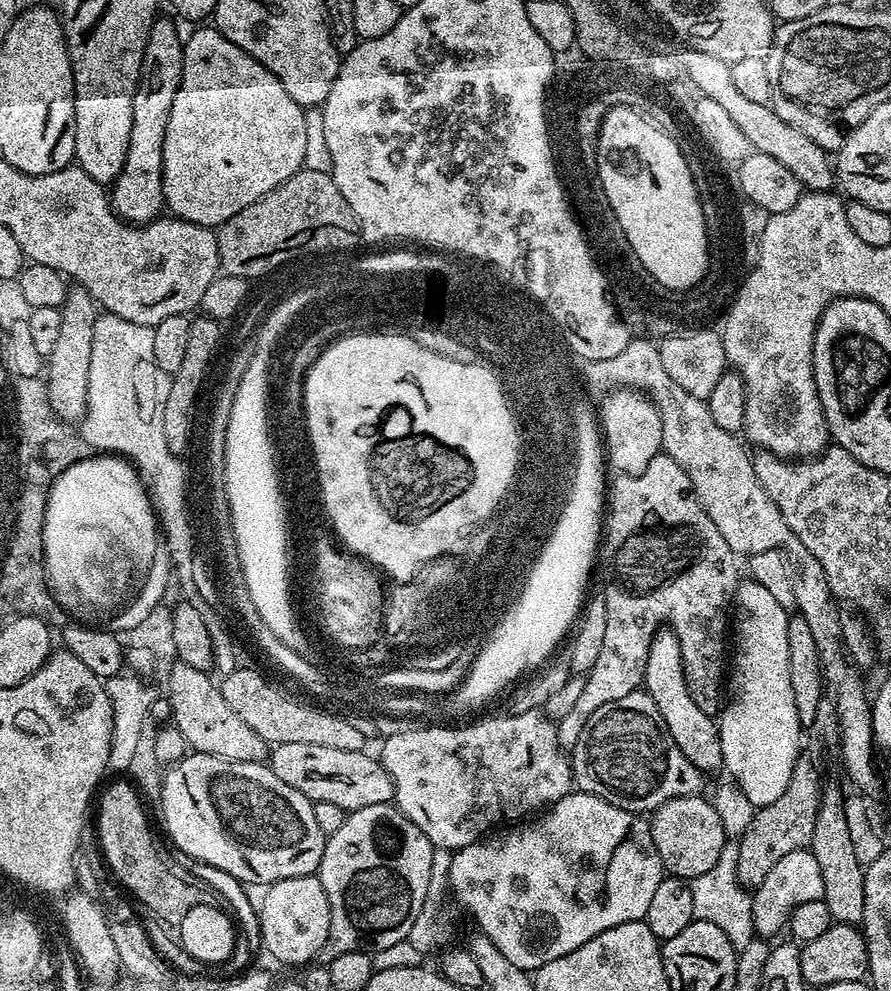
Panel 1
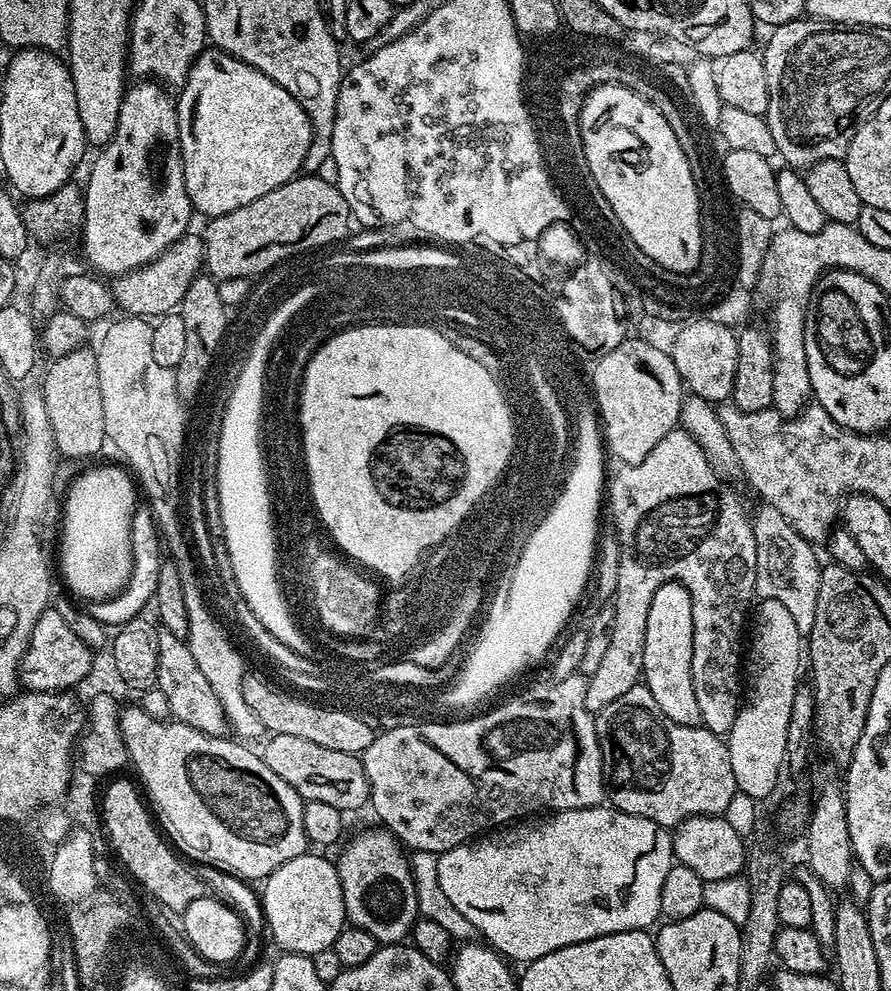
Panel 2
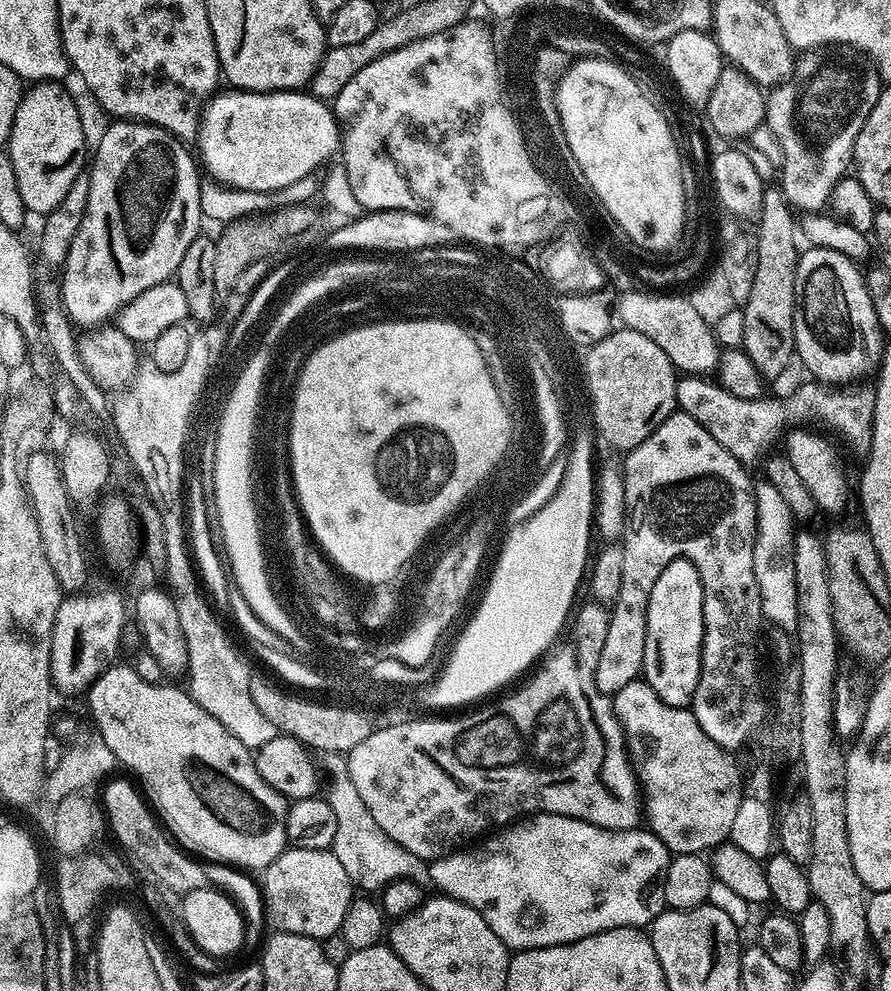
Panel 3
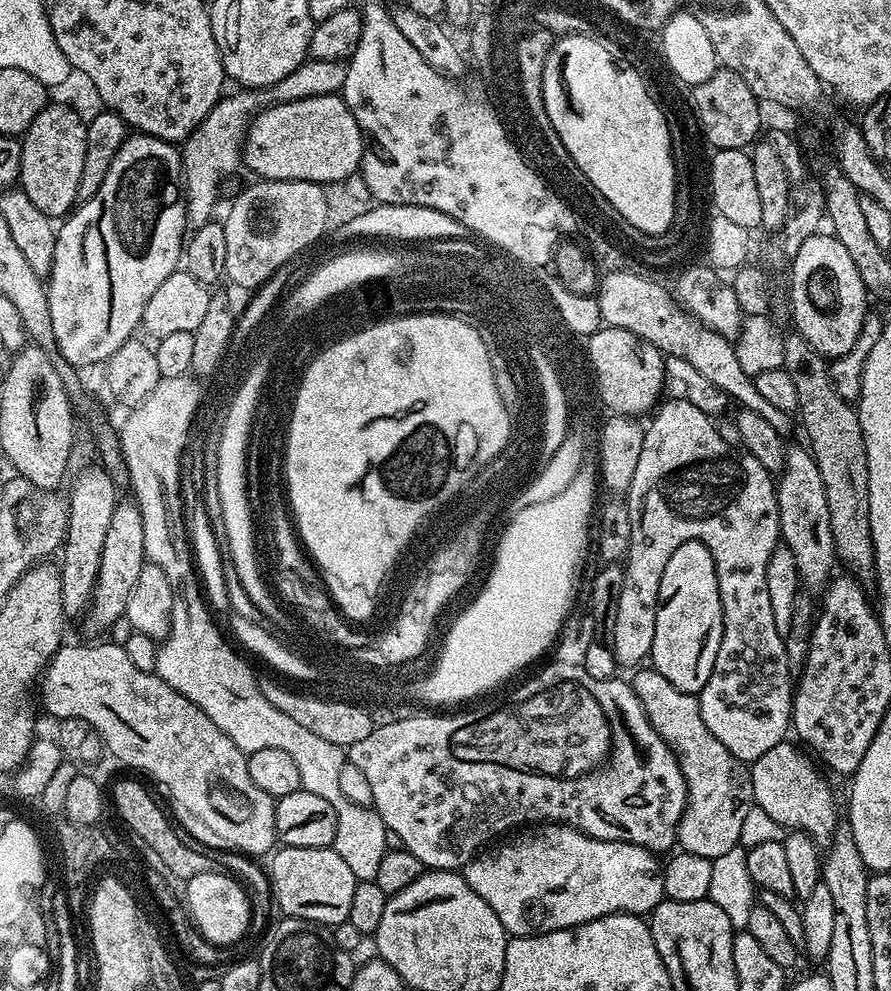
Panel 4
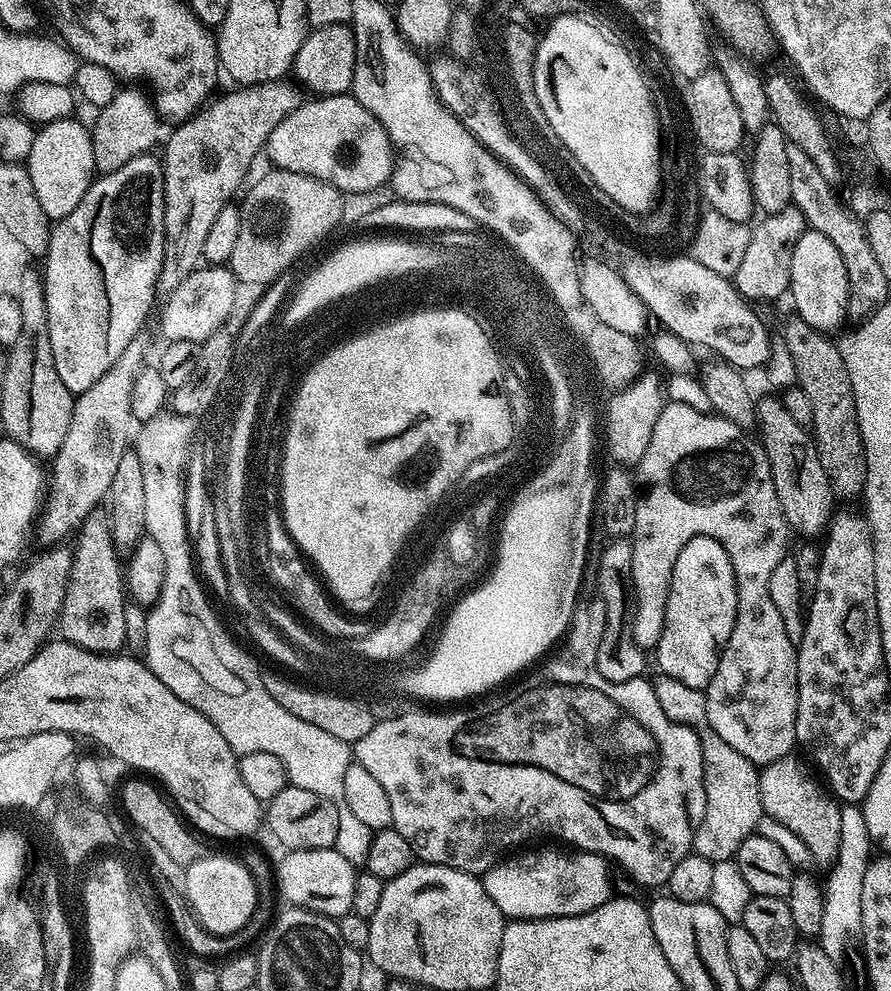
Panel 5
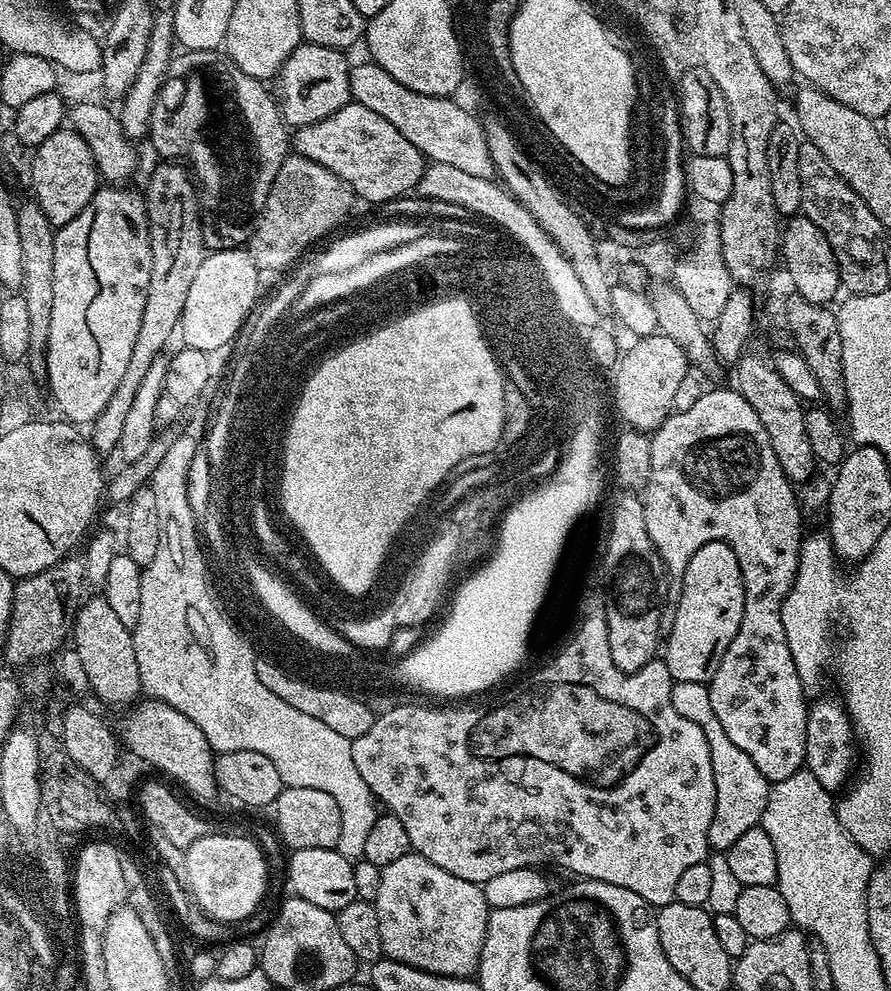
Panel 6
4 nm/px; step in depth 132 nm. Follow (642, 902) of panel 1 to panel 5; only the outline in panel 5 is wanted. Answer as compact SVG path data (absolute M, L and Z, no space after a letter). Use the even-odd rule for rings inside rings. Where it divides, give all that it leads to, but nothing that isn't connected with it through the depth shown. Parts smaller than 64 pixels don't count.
M552 846L541 847L544 848L541 852L524 850L509 855L483 873L486 893L509 921L577 916L613 899L612 880L608 877L610 864L603 856L579 850L569 851L569 856L559 856L548 847Z

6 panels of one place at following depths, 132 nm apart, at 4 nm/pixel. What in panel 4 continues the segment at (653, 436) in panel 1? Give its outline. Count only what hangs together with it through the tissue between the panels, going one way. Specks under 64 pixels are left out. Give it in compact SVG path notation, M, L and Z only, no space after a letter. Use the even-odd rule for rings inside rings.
M603 326L592 341L592 355L596 365L599 365L604 399L608 400L608 404L613 408L630 412L634 417L640 418L643 417L643 412L651 413L661 403L666 392L666 357L650 342L638 338L638 334L630 334L630 330Z

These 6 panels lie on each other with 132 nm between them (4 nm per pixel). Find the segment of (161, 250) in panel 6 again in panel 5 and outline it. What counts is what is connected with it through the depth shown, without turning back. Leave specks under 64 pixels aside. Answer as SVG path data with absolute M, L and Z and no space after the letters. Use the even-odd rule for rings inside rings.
M253 84L237 87L237 92L228 92L225 96L217 95L195 116L177 123L169 136L167 133L162 144L164 253L160 273L156 275L157 293L169 294L178 290L184 279L201 267L206 234L210 234L218 210L233 199L232 191L247 174L252 159L259 152L261 155L274 126L302 103L301 93L289 84ZM141 334L133 338L130 346L118 354L118 362L114 362L114 366L110 366L110 370L106 370L106 374L102 374L94 386L90 386L90 390L79 393L72 401L70 430L66 430L66 438L62 438L62 446L52 462L50 497L42 510L45 545L52 546L63 541L60 540L63 536L75 533L99 509L96 507L108 495L122 454L130 451L130 441L134 436L132 395L134 382L146 366L146 336Z

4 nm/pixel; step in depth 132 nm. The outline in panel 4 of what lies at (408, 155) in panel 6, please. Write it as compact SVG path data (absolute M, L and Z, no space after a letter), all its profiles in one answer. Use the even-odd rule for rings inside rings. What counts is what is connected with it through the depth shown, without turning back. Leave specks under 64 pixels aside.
M307 96L304 100L272 104L257 114L244 139L242 164L266 180L312 180L329 186L357 175L365 151L364 131L343 98Z

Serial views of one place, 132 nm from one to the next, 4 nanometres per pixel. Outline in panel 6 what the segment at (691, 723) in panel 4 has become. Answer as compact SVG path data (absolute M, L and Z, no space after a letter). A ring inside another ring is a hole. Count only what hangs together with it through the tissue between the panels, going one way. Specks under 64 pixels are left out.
M675 681L672 686L672 701L674 710L678 710L682 718L690 718L690 722L694 722L694 726L698 726L702 734L706 734L716 787L716 805L708 831L708 846L712 850L727 850L734 846L734 842L738 842L738 838L742 838L742 834L746 834L746 830L760 824L766 810L770 781L764 777L762 770L758 770L758 766L754 766L750 754L746 754L746 750L741 750L739 746L734 746L734 742L730 742L730 737L726 735L726 730L722 730L722 722L718 722L718 714L714 714L714 705L710 703L708 684Z

